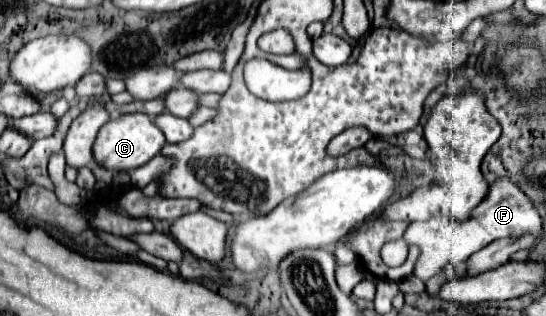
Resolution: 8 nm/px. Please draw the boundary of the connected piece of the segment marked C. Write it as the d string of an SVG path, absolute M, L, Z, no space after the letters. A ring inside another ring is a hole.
M130 113L118 119L110 119L100 129L100 135L94 143L94 161L110 171L132 171L148 163L152 157L156 157L164 145L164 133L160 131L160 127L156 127L152 117L144 113Z

